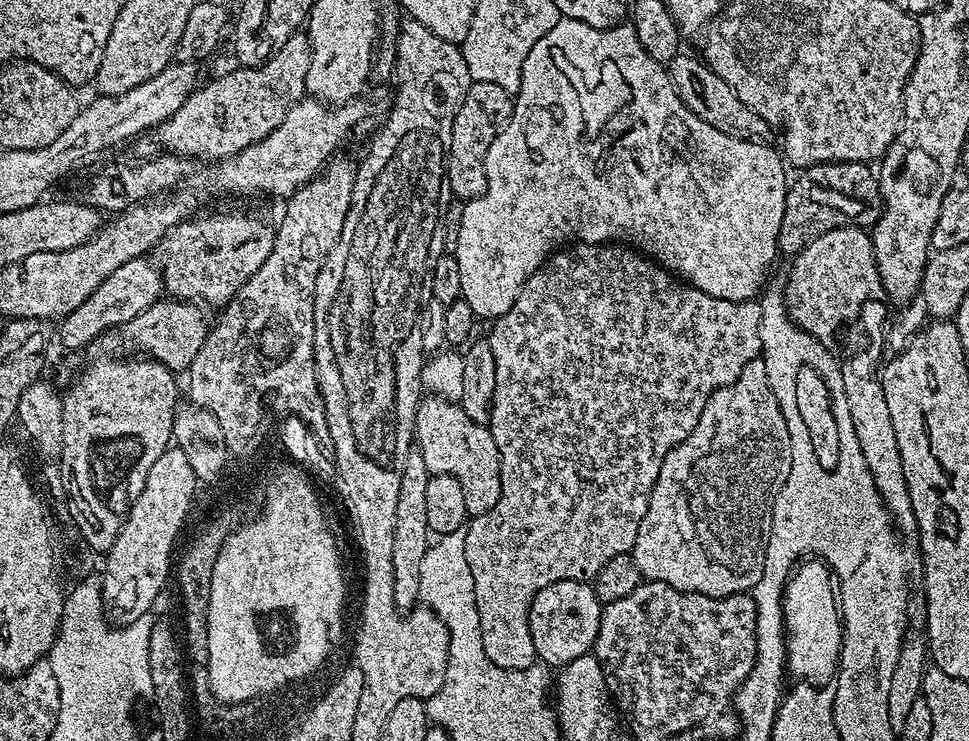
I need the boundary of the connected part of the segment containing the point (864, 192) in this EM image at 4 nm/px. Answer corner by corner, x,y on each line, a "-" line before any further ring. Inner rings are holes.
824,163
824,164
814,164
809,168
803,169
796,177
791,181
789,185
787,196
786,196
786,205
782,214
782,225
779,226
779,242
777,244
777,251
781,254
788,254
790,258
795,257
796,254
800,253
810,242
814,241
816,238
820,238
822,234
828,233
832,229
836,228
845,228
849,227
850,223
847,220
844,220
844,214
854,214
858,219
861,219
865,215
865,210
868,208
879,209
881,207
882,201
880,198
880,187
879,185
872,184
870,182
874,180
868,172
856,173
855,167
841,164
841,163
-
812,200
822,202
826,206
834,206
838,210
838,218
840,220
814,220
818,216
818,210
812,212

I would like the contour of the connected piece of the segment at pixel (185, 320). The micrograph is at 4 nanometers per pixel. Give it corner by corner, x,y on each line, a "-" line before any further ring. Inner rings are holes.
155,300
149,308
142,310
142,314
138,314
138,318
126,322
124,327
119,329
118,336
136,351
133,353
157,360
158,363
166,365
171,372
183,373
190,366
190,362
194,362
198,350
202,350
208,337
210,320
200,313
200,308
199,303
187,300

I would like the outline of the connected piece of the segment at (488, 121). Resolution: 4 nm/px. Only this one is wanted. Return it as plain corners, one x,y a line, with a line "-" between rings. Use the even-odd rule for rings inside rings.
472,81
470,90
466,90
466,98
462,98
462,106
458,106
458,114
454,118
454,126
450,134
450,146
446,157
446,188
455,199
462,201
482,198
486,194
486,154
494,142
494,138
504,129
508,119
512,117
514,103
513,93
502,90
502,86
494,86
494,82

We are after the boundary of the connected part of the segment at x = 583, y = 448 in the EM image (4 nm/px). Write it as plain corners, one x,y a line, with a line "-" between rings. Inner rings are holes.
576,242
571,246
565,246
553,252
544,261
544,265
528,279
526,286
522,286
522,294
518,294
514,306
510,306
510,310
506,310
506,314
499,316
491,325
491,328
492,333
487,333
486,339
490,350
494,354
494,402
492,403
492,417
489,418
487,425
488,429
492,431
494,446
498,446
500,451
502,494
498,498
498,502
494,502
494,506
490,506
490,510
486,510
486,514
471,517
470,523
464,532
464,537
466,538
466,563
470,565
470,574
474,574
474,586
477,588
476,605
478,606
478,622
482,630
482,650
486,650
486,658
490,658
490,662
494,662
494,666
502,666
506,670
525,672
529,666
537,663
538,660
534,650
534,638
530,638
530,626
528,625
529,601
527,599
523,600
520,596
515,596
512,592
507,592
504,588
529,588
529,590
535,590
550,586
559,580
583,580
591,582
595,580
598,570
602,570
602,566
606,566
606,562
610,562
610,558
614,558
623,552
631,553
634,546
634,538
638,538
638,526
642,526
642,518
646,518
646,506
650,506
650,494
654,490
654,482
658,482
658,470
662,470
662,462
666,458
666,454
670,454
670,450
674,450
674,446
682,443
690,434
690,430
694,430
694,426
698,426
698,418
702,418
702,410
710,397
722,386
734,382
734,378
738,378
738,374
742,374
742,370
746,370
746,362
755,360
761,355
760,305
756,300
726,302
726,298
714,298
710,294
698,290
694,285
677,278
667,268
661,268
655,260
645,256
643,252
631,246
625,246
619,242
609,242
607,244
581,244

